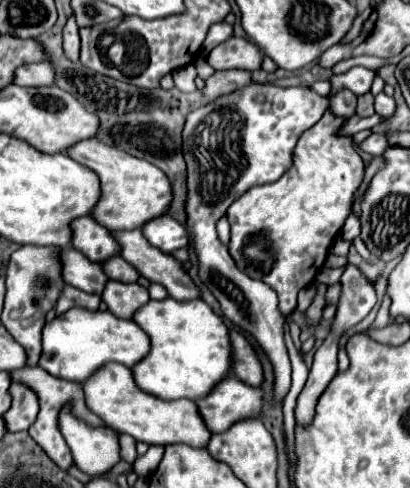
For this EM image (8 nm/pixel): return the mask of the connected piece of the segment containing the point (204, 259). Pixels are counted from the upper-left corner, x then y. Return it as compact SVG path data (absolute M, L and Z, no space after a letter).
M251 82L243 90L225 94L209 104L197 108L195 112L191 112L185 118L185 128L183 128L183 156L187 162L185 214L187 214L187 228L193 234L191 246L199 260L199 266L197 266L199 280L217 298L223 316L229 318L235 326L243 328L251 336L255 336L257 344L267 354L267 358L273 366L273 376L275 376L275 382L273 382L275 402L281 402L291 388L291 364L289 364L289 354L287 354L287 348L283 342L283 314L277 308L277 294L265 282L245 276L233 264L233 258L229 256L227 246L221 244L221 240L217 238L215 224L221 216L225 216L227 208L249 188L253 188L257 184L265 184L265 182L275 182L277 178L283 176L283 172L291 166L293 148L295 148L299 136L305 130L309 130L313 124L317 124L327 108L329 108L329 98L319 96L313 88L305 88L305 86L279 88L273 84Z

